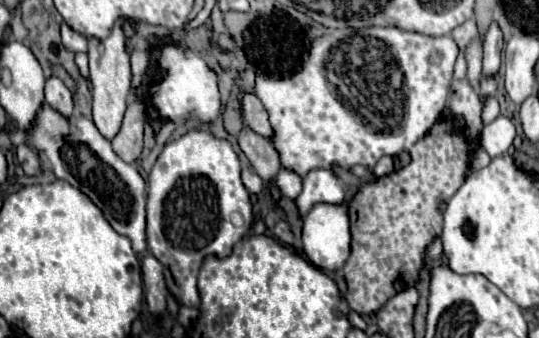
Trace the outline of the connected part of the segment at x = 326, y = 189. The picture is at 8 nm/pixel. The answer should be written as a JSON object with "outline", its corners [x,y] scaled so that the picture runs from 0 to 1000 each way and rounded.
{"outline":[[[581,500],[562,524],[562,565],[551,583],[558,636],[570,636],[584,601],[636,601],[640,559],[614,500]]]}

